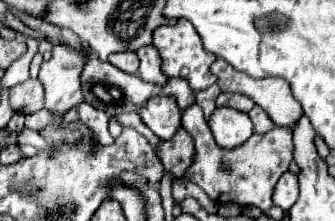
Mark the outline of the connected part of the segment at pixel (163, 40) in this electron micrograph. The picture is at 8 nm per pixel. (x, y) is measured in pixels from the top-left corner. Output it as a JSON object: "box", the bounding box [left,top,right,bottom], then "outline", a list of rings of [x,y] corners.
{"box":[153,20,217,92],"outline":[[[179,20],[175,26],[159,26],[153,32],[153,44],[161,54],[161,60],[163,60],[161,70],[165,76],[185,78],[193,92],[207,90],[215,82],[215,76],[209,72],[209,66],[215,62],[217,56],[211,56],[211,52],[203,48],[203,40],[199,32],[195,32],[195,28],[191,28],[187,20]]]}

